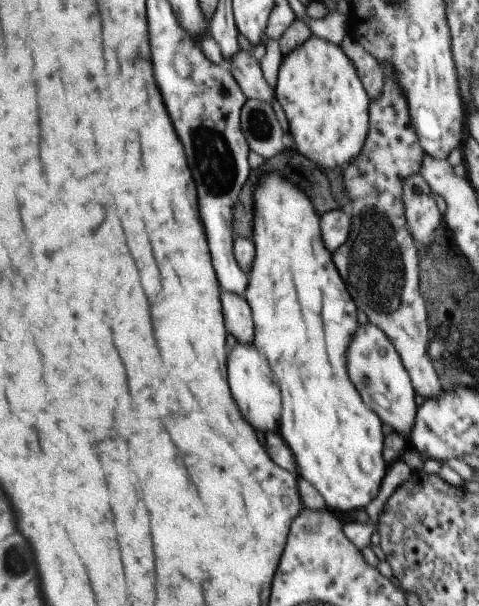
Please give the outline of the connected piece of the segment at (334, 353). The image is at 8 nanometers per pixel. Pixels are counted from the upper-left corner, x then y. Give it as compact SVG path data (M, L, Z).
M280 172L266 174L254 186L254 246L256 260L248 276L246 300L252 308L256 338L254 344L262 348L278 386L282 390L280 434L292 448L300 476L306 478L324 496L326 504L338 512L365 509L376 498L386 474L384 464L384 434L380 418L368 410L358 390L346 372L346 350L356 322L356 304L350 298L334 262L328 254L322 234L320 218L306 194L280 176Z

